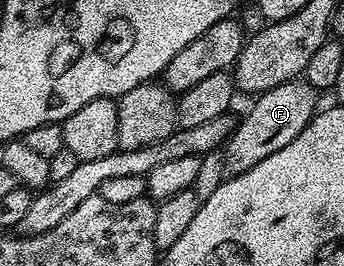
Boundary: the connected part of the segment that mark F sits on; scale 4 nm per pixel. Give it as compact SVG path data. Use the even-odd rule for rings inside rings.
M304 79L289 80L283 86L275 86L271 90L260 93L257 100L249 108L249 113L242 120L236 121L233 133L224 147L225 170L229 176L238 176L255 162L263 162L275 150L283 150L287 142L291 142L311 123L319 111L317 105L318 89L305 83Z

